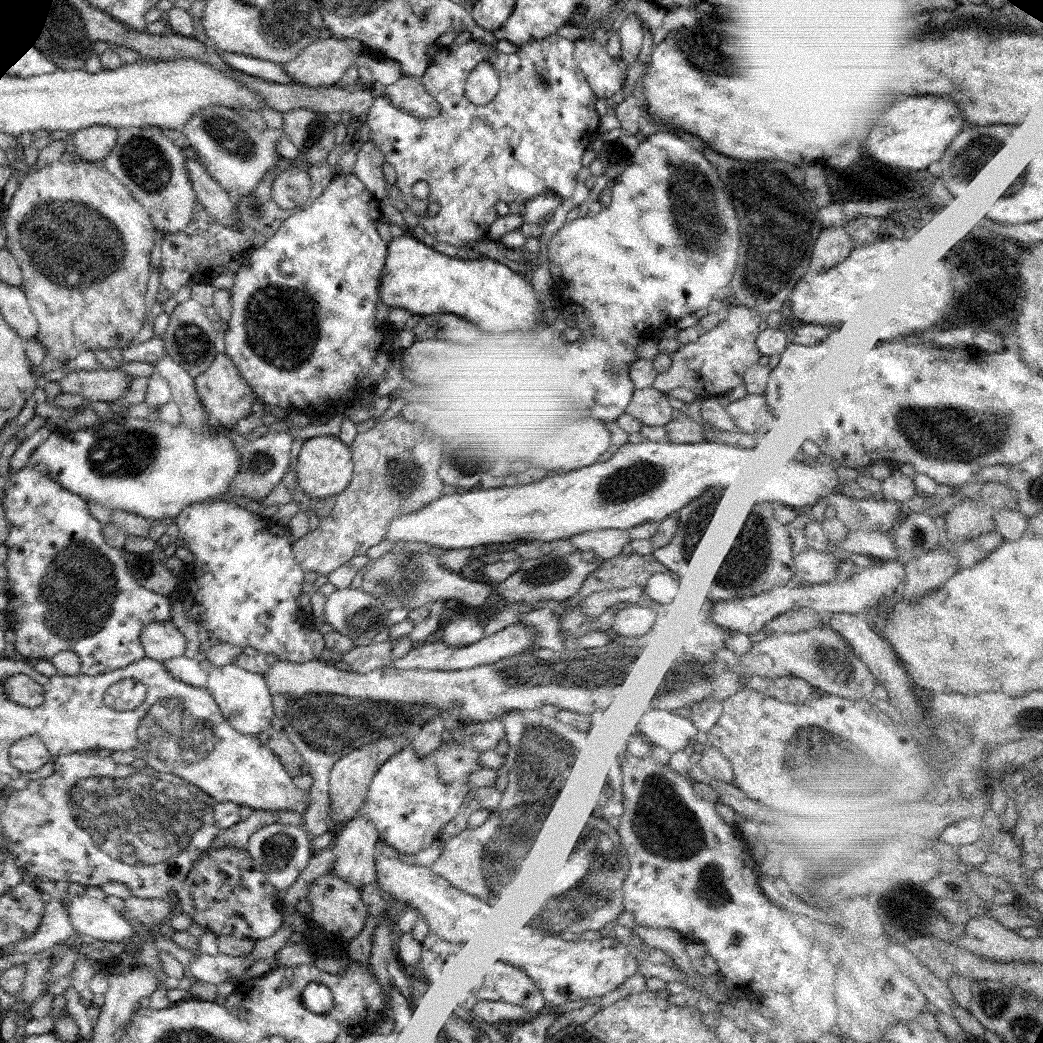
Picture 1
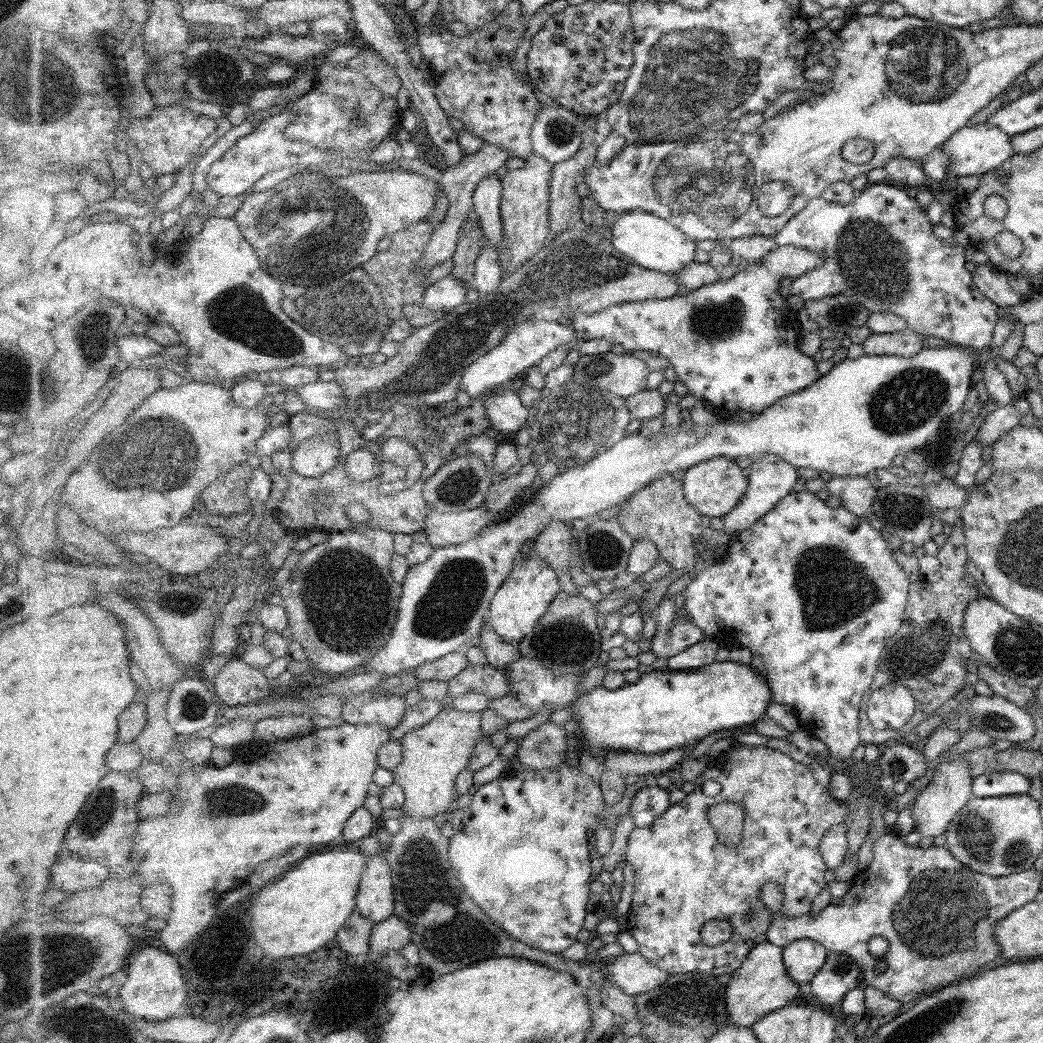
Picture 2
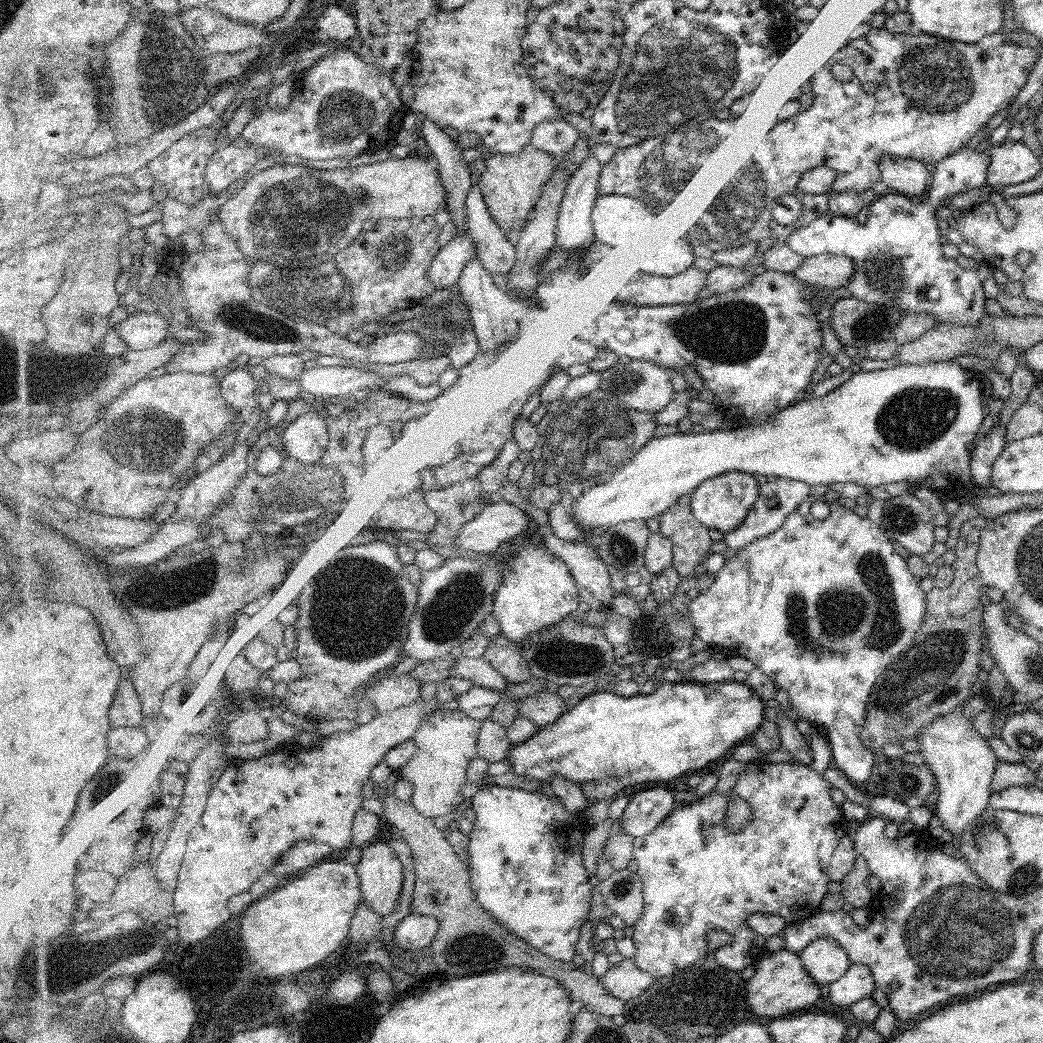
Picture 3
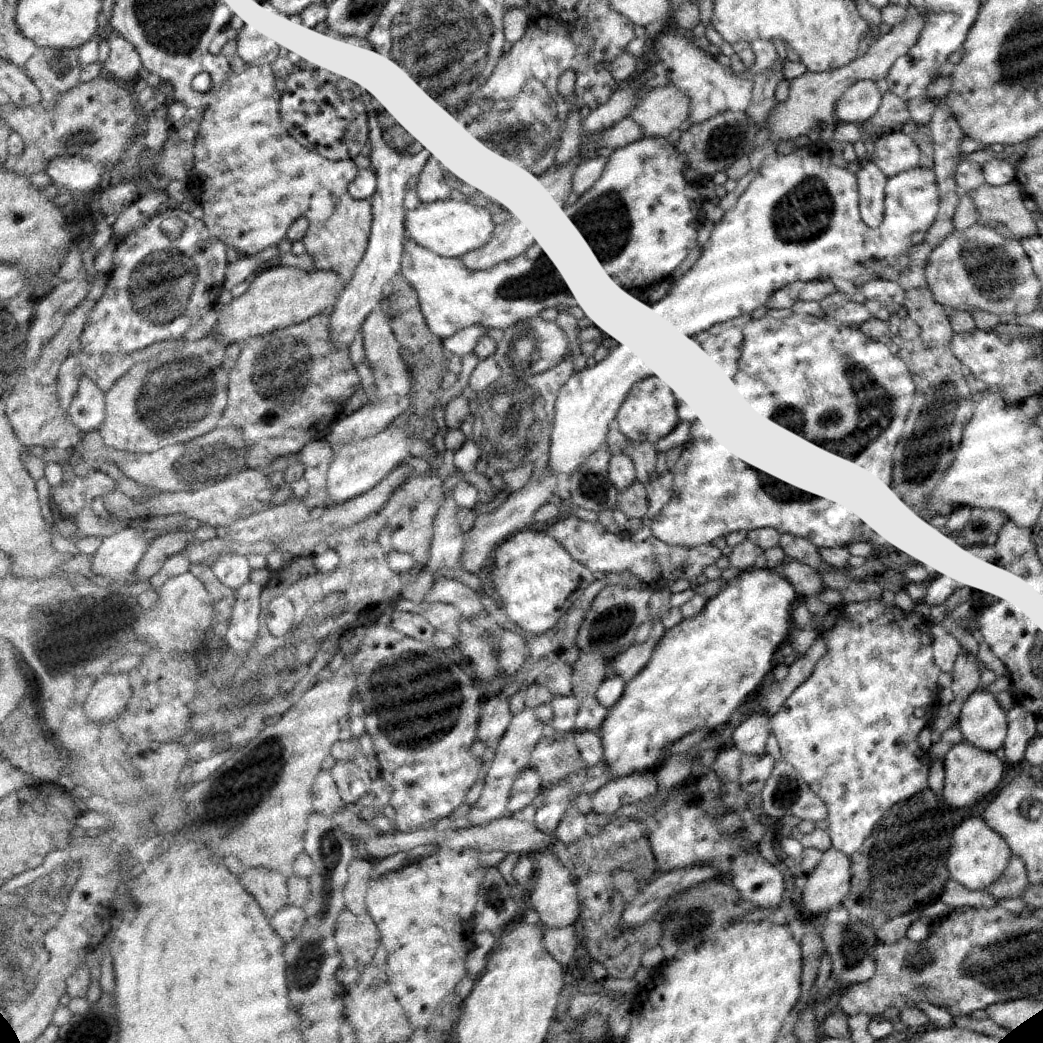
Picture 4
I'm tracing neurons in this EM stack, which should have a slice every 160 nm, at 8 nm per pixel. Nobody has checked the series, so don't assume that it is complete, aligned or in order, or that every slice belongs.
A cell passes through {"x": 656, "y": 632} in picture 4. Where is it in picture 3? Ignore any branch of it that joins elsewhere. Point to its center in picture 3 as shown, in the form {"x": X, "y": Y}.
{"x": 544, "y": 708}

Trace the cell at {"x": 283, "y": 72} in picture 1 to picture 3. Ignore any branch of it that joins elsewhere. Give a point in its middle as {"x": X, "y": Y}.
{"x": 1029, "y": 800}

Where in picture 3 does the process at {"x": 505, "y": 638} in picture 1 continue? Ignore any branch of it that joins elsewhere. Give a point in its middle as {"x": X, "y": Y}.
{"x": 498, "y": 319}

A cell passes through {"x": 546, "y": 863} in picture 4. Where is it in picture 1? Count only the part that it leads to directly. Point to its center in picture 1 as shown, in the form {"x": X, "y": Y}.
{"x": 830, "y": 245}

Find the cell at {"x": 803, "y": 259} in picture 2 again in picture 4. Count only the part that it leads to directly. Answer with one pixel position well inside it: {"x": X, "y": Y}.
{"x": 660, "y": 111}

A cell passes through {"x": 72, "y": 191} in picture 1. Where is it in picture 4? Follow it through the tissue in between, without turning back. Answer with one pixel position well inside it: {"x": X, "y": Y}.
{"x": 975, "y": 266}

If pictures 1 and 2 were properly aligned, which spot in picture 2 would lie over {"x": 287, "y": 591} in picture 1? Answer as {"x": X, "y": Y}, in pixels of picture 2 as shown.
{"x": 678, "y": 364}

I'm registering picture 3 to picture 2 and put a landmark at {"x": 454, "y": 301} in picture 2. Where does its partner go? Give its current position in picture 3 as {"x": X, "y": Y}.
{"x": 440, "y": 288}

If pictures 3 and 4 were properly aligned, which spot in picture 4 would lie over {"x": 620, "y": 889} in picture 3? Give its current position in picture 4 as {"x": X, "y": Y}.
{"x": 785, "y": 791}

